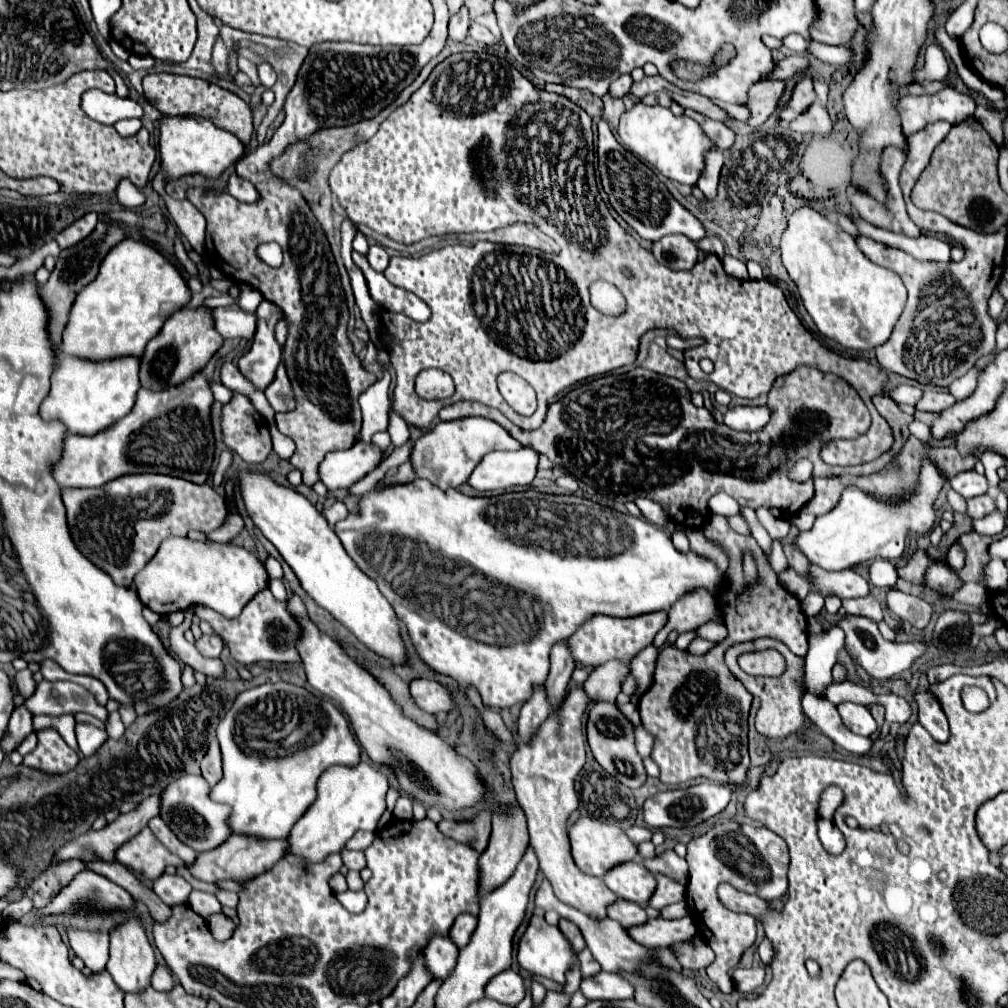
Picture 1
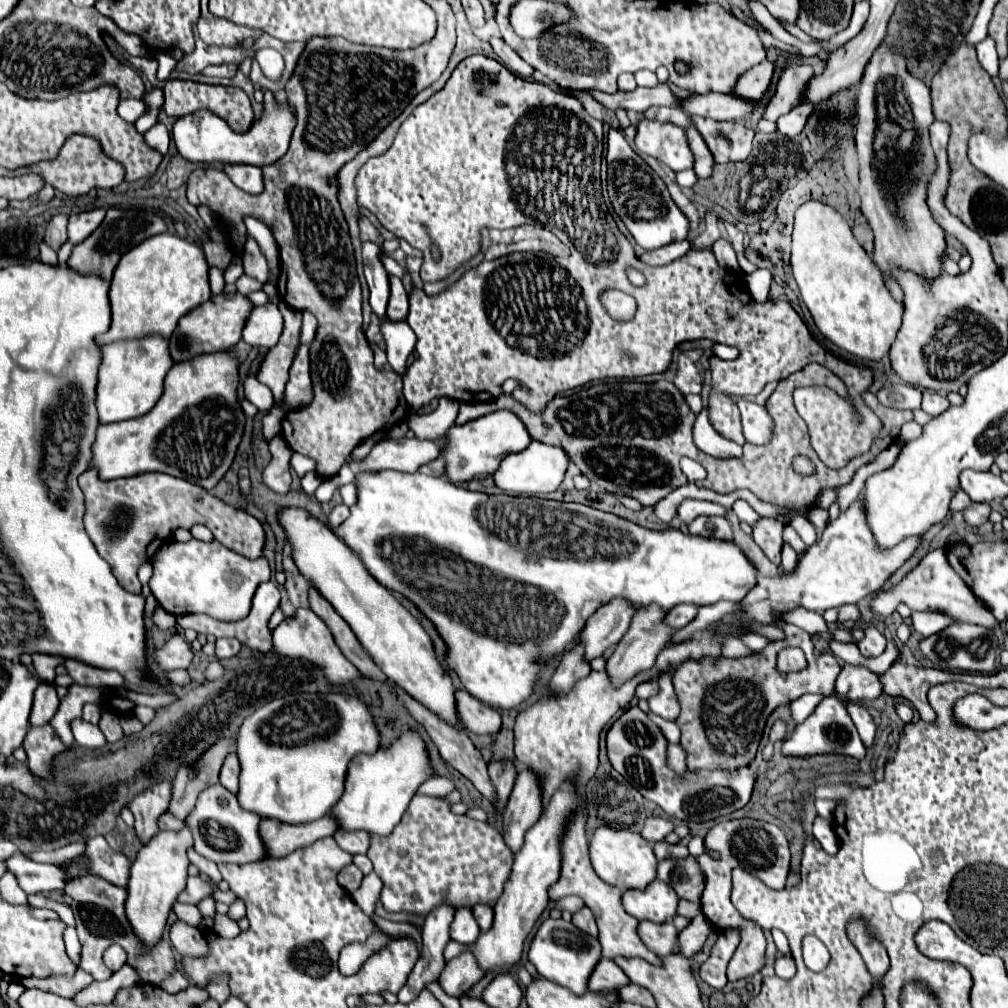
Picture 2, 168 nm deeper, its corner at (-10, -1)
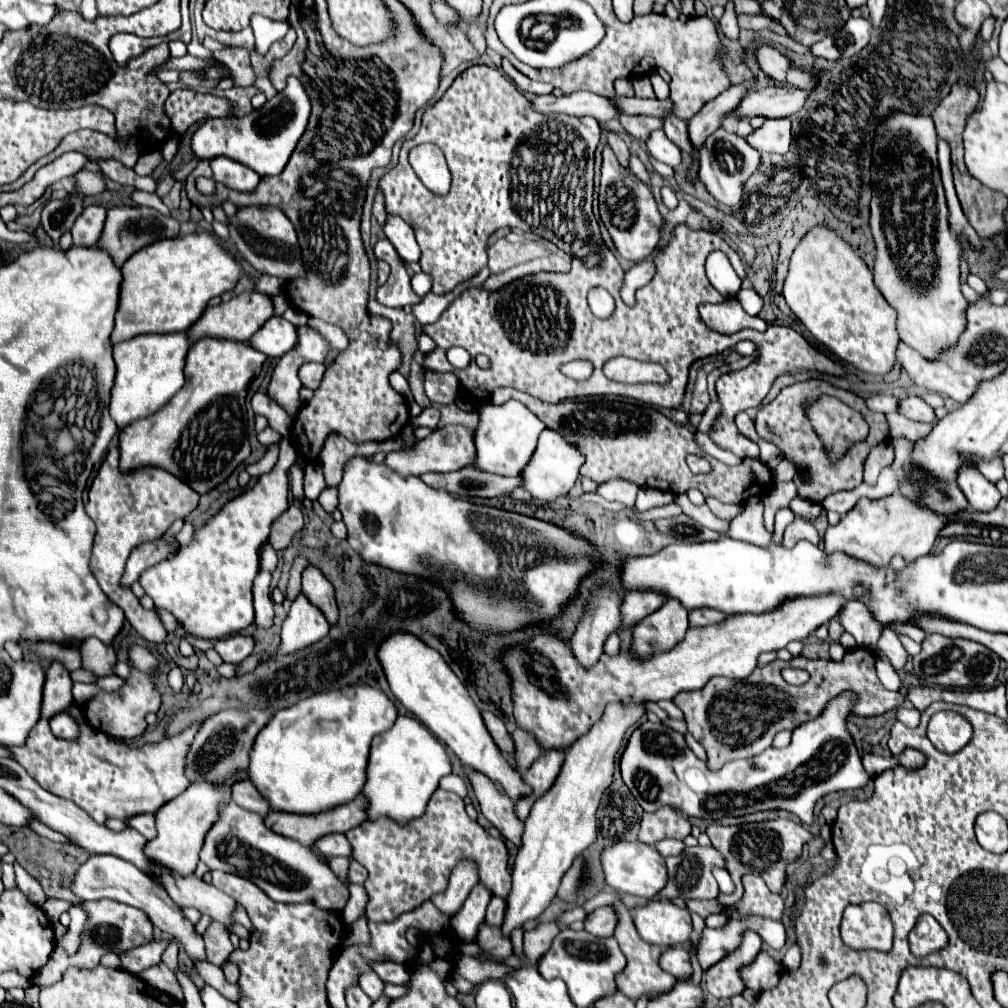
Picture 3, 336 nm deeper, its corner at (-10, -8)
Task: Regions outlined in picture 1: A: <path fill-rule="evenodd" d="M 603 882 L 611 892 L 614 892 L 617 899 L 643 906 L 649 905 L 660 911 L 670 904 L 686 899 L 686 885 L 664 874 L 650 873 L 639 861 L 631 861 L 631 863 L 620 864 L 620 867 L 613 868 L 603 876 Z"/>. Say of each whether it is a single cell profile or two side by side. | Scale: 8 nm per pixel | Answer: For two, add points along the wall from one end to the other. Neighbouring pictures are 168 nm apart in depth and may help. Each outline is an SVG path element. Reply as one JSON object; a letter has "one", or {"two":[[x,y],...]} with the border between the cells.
{"A":{"two":[[653,873],[656,884],[647,904]]}}

